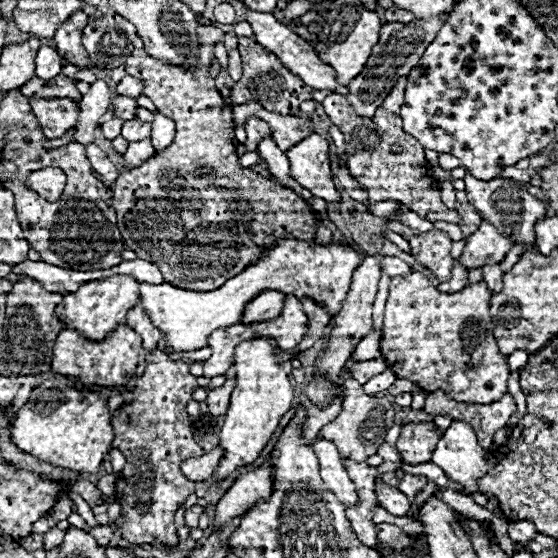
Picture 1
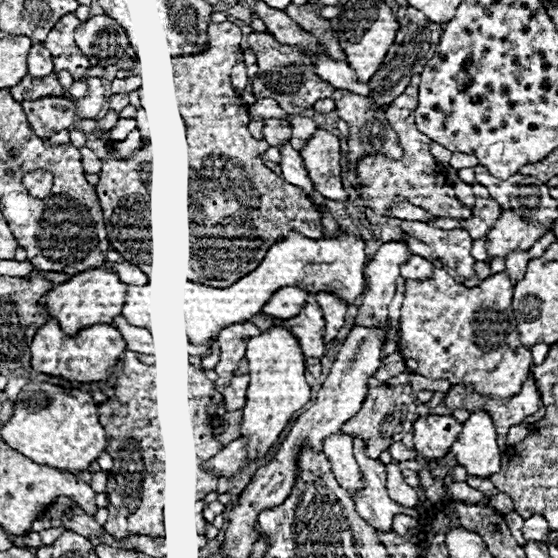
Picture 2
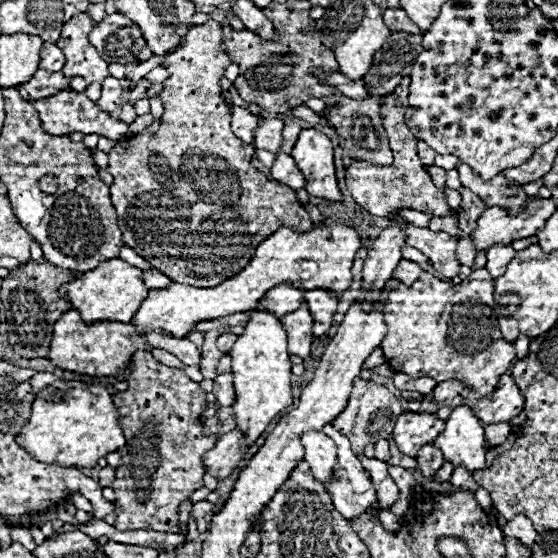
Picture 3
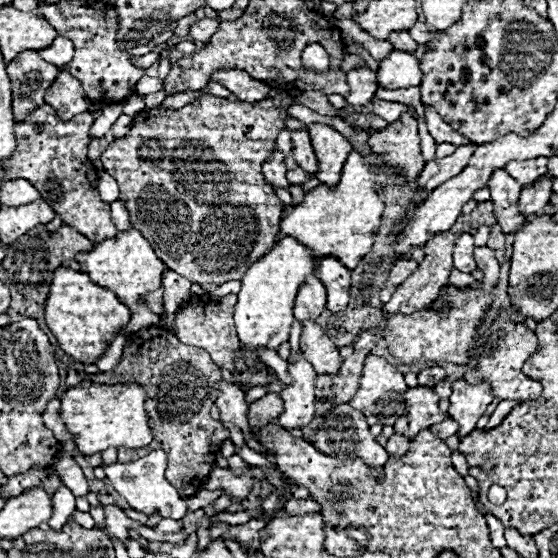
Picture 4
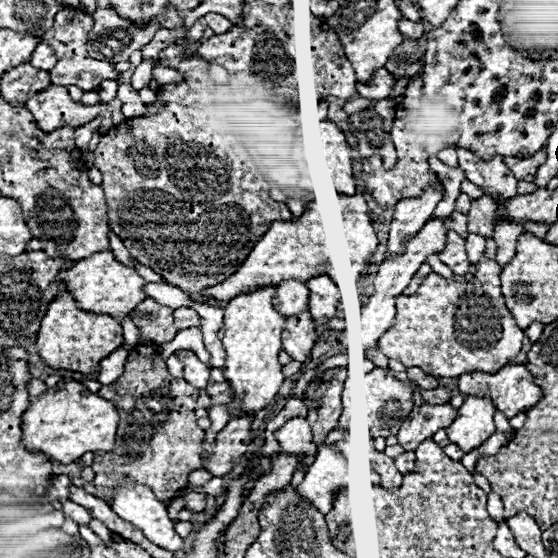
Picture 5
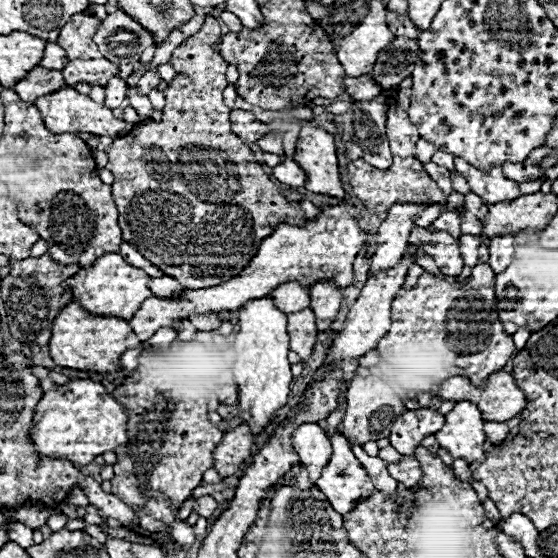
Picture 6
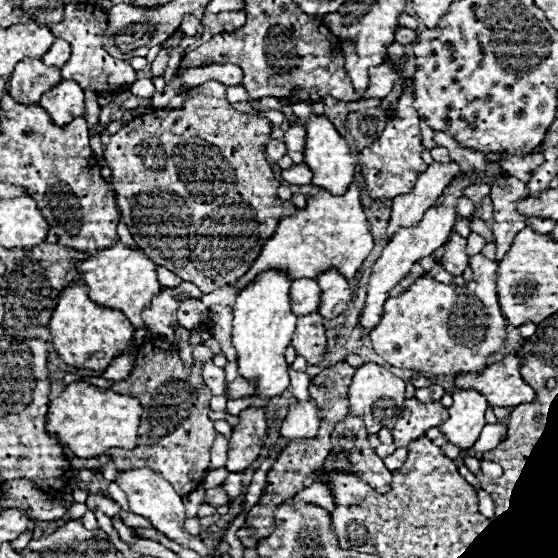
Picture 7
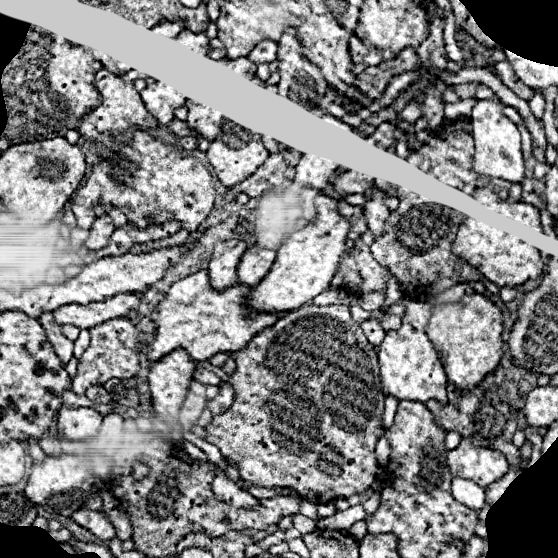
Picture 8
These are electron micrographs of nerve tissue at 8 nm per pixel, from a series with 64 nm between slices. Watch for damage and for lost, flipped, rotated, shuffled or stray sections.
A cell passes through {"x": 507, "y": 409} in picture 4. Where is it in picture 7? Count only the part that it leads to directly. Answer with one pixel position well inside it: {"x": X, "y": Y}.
{"x": 492, "y": 435}

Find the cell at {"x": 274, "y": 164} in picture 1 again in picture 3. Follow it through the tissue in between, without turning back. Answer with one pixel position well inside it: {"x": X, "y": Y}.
{"x": 286, "y": 172}

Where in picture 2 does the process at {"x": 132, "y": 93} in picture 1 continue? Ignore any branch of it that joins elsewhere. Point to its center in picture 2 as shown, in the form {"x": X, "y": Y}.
{"x": 131, "y": 84}

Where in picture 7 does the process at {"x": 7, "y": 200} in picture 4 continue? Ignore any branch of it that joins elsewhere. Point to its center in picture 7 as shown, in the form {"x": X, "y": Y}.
{"x": 4, "y": 191}

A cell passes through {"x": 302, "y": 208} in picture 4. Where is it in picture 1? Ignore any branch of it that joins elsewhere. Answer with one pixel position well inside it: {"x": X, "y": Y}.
{"x": 323, "y": 271}

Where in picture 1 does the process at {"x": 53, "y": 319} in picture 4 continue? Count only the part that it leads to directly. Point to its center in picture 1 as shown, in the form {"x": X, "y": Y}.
{"x": 111, "y": 363}

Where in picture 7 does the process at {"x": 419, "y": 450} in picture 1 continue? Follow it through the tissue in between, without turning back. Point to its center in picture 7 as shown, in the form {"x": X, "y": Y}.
{"x": 416, "y": 418}

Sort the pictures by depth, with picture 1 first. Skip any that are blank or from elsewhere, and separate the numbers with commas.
1, 2, 3, 6, 5, 7, 8, 4

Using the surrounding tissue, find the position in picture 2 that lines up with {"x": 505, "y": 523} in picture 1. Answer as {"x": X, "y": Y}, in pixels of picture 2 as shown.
{"x": 520, "y": 522}

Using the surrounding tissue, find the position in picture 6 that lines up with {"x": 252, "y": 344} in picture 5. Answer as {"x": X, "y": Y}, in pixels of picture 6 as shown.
{"x": 262, "y": 343}

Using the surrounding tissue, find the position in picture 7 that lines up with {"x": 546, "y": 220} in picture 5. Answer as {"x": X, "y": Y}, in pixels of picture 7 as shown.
{"x": 544, "y": 220}

